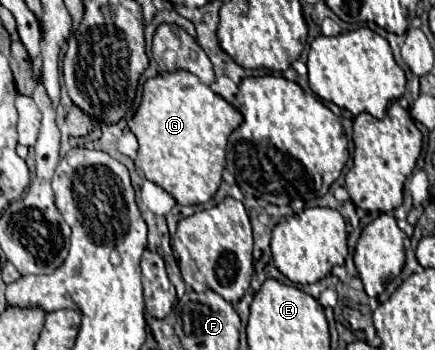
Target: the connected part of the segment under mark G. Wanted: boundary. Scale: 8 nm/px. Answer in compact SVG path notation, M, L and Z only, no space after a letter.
M184 69L160 73L142 87L142 101L128 121L140 149L136 167L144 177L162 185L180 205L202 205L222 183L228 135L242 123L242 115L216 95L196 75Z

